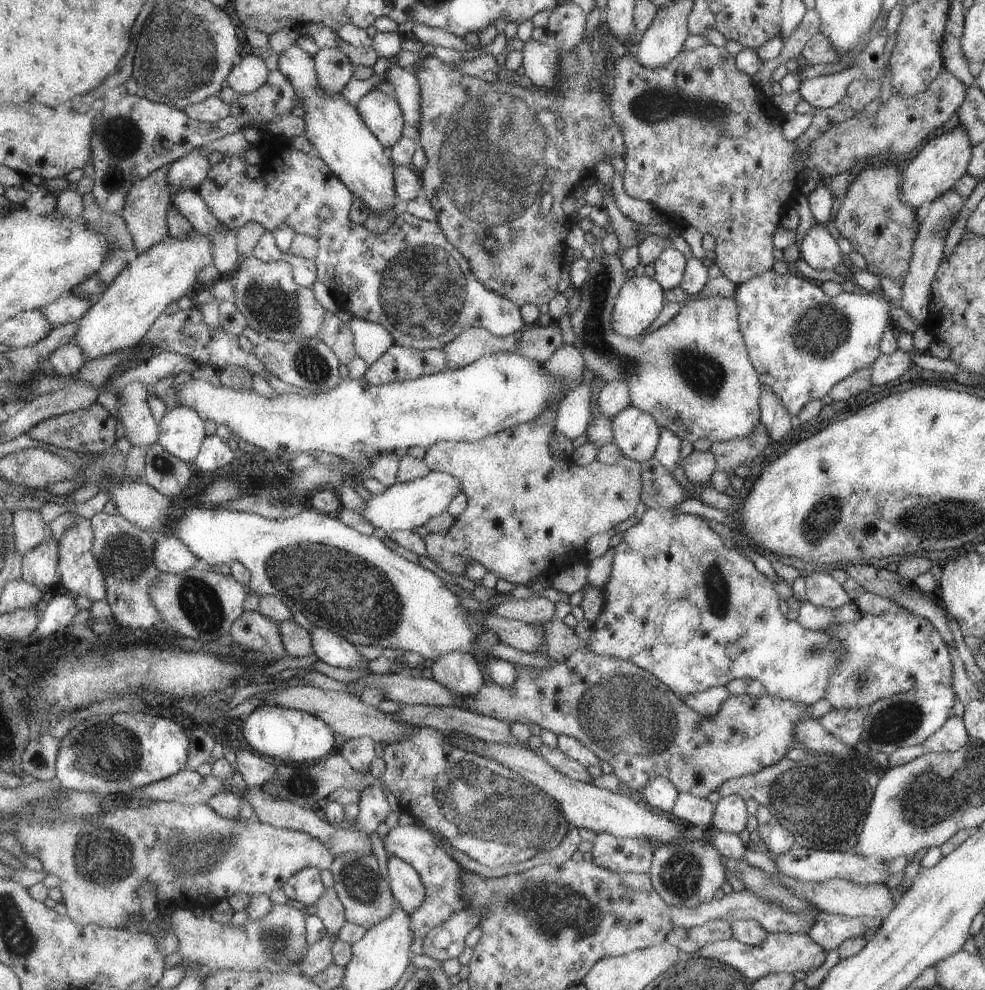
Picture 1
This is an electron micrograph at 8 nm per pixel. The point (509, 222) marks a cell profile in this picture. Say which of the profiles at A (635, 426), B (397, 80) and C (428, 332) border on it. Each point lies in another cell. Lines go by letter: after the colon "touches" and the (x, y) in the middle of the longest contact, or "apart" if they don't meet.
A: apart
B: touches (422, 99)
C: touches (472, 271)

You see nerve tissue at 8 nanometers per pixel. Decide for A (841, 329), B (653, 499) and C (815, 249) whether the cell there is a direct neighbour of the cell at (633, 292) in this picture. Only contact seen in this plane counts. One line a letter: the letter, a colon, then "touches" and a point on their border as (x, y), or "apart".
A: apart
B: apart
C: apart

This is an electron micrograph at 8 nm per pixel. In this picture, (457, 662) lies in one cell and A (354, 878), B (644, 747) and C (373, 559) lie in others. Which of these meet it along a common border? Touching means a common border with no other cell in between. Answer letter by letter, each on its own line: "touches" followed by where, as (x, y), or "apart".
A: apart
B: touches (456, 693)
C: touches (455, 651)

